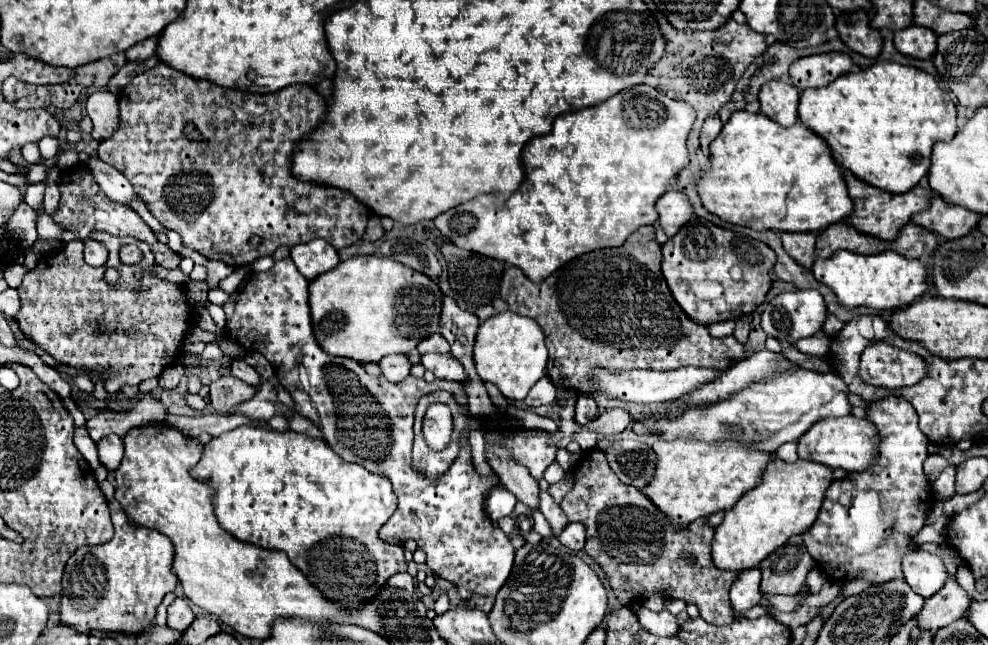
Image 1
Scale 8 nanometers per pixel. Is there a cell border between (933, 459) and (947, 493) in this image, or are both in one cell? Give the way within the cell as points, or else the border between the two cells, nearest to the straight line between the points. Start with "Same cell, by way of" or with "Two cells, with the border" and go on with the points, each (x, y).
Two cells, with the border (931, 483), (940, 476), (943, 469), (952, 464)

